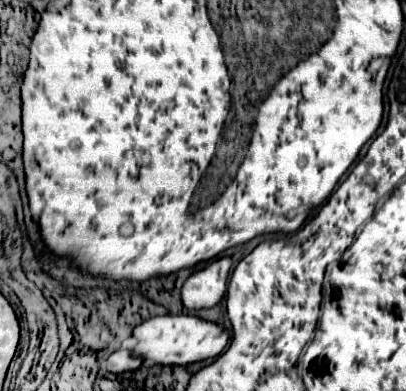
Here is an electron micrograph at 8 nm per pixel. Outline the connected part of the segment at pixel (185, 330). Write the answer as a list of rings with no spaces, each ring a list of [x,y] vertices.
[[[169,314],[169,316],[155,316],[145,320],[133,330],[133,338],[137,340],[137,348],[133,350],[137,356],[141,354],[149,362],[169,366],[169,364],[193,364],[193,362],[217,358],[227,348],[231,340],[231,332],[225,326],[203,320],[199,316]]]

